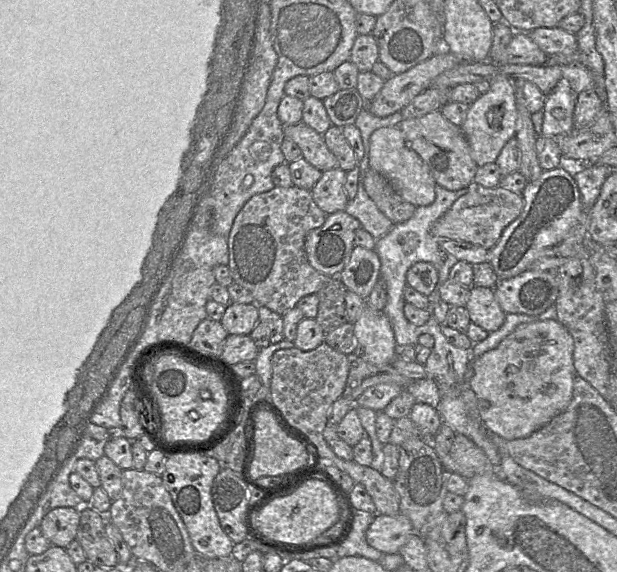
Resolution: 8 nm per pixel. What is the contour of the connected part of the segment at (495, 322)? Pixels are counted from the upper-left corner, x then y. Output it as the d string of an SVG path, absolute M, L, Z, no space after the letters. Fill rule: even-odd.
M470 287L465 308L471 322L489 333L498 330L504 324L506 313L497 302L493 288Z

